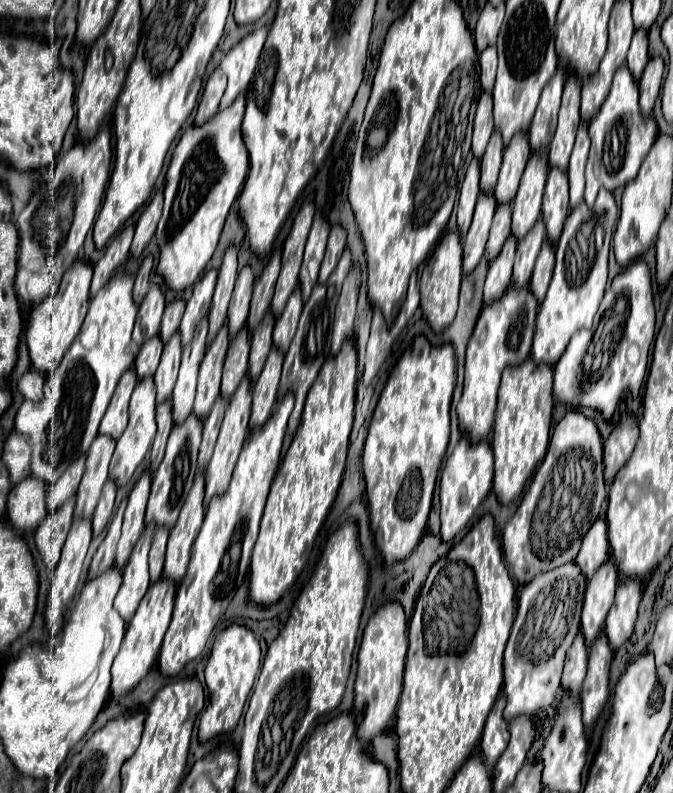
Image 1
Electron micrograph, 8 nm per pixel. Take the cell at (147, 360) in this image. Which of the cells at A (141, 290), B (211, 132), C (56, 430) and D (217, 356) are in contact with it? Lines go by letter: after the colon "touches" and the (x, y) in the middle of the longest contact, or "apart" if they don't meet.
A: apart
B: apart
C: touches (135, 357)
D: apart

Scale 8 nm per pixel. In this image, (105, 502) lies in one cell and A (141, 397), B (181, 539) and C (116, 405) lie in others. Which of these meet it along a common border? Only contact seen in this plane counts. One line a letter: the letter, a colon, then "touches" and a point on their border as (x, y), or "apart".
A: touches (113, 481)
B: apart
C: apart

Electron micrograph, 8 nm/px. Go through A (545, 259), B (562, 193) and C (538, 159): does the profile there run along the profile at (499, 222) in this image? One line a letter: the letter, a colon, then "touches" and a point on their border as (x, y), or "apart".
A: apart
B: apart
C: touches (511, 218)

